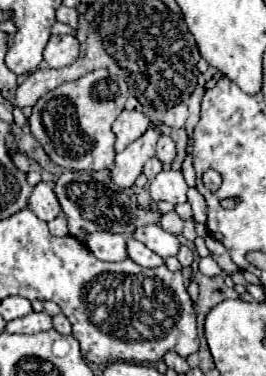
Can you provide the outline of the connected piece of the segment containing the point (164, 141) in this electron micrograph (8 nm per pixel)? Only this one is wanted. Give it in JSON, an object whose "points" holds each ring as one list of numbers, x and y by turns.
{"points":[[161,134,159,142,157,142,157,158,163,164,171,164,173,158,175,158,175,142,165,134]]}

